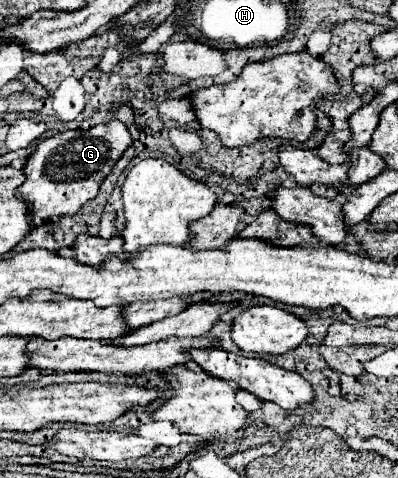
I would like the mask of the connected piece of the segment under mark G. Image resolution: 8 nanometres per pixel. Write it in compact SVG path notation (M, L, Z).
M110 120L88 130L66 130L40 140L24 166L26 182L16 190L16 196L28 202L34 216L44 220L50 216L76 214L82 204L96 198L100 184L130 144L132 136L120 120Z

